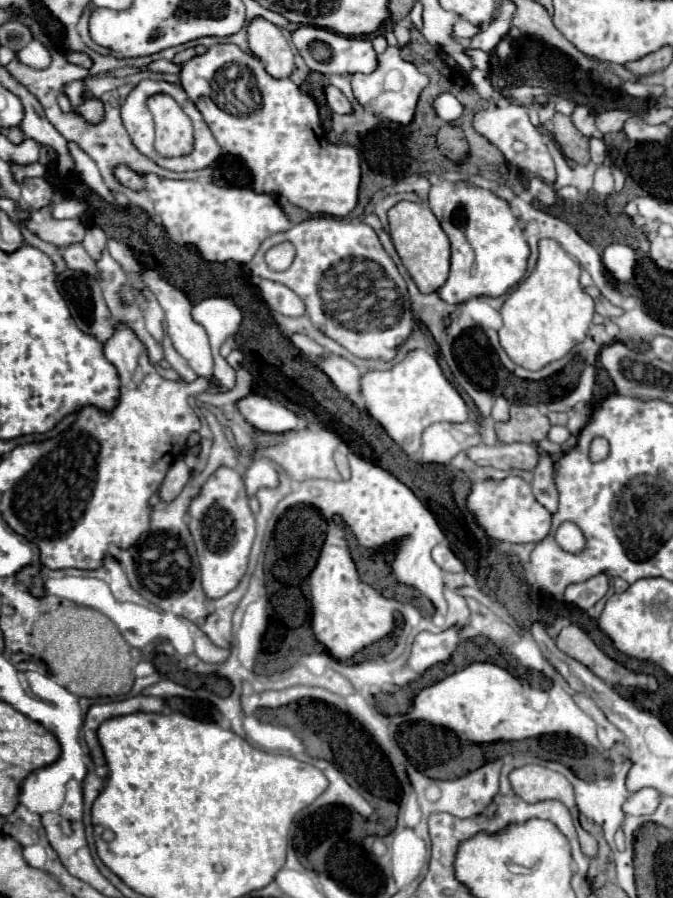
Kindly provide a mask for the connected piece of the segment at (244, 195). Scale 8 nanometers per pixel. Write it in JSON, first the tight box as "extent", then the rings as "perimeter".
{"extent":[113,165,291,263],"perimeter":[[[127,165],[115,167],[113,175],[125,187],[147,191],[171,239],[179,245],[195,245],[207,261],[249,263],[271,233],[291,227],[273,195],[261,195],[249,187],[201,183],[197,179],[161,179],[155,173],[131,171]]]}

